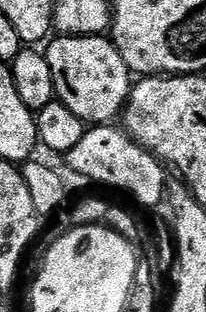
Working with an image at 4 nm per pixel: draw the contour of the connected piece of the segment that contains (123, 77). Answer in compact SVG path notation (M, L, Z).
M56 36L47 43L46 57L50 64L50 72L54 76L56 98L74 112L86 124L108 124L121 117L128 104L128 96L134 85L134 75L128 65L122 60L118 48L107 37L93 36L91 38L70 38Z

